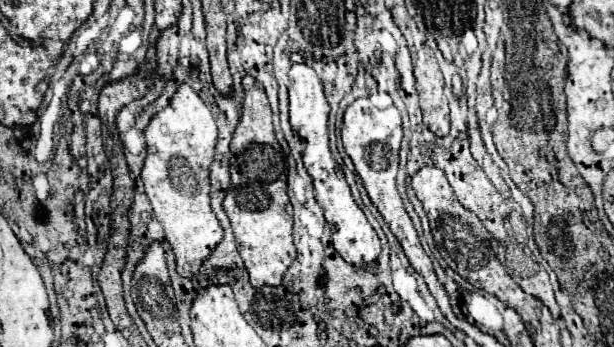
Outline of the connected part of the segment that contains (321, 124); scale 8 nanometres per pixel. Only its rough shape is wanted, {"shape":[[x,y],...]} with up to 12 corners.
{"shape":[[289,71],[291,125],[305,141],[333,245],[351,265],[381,243],[329,149],[329,103],[317,73]]}

